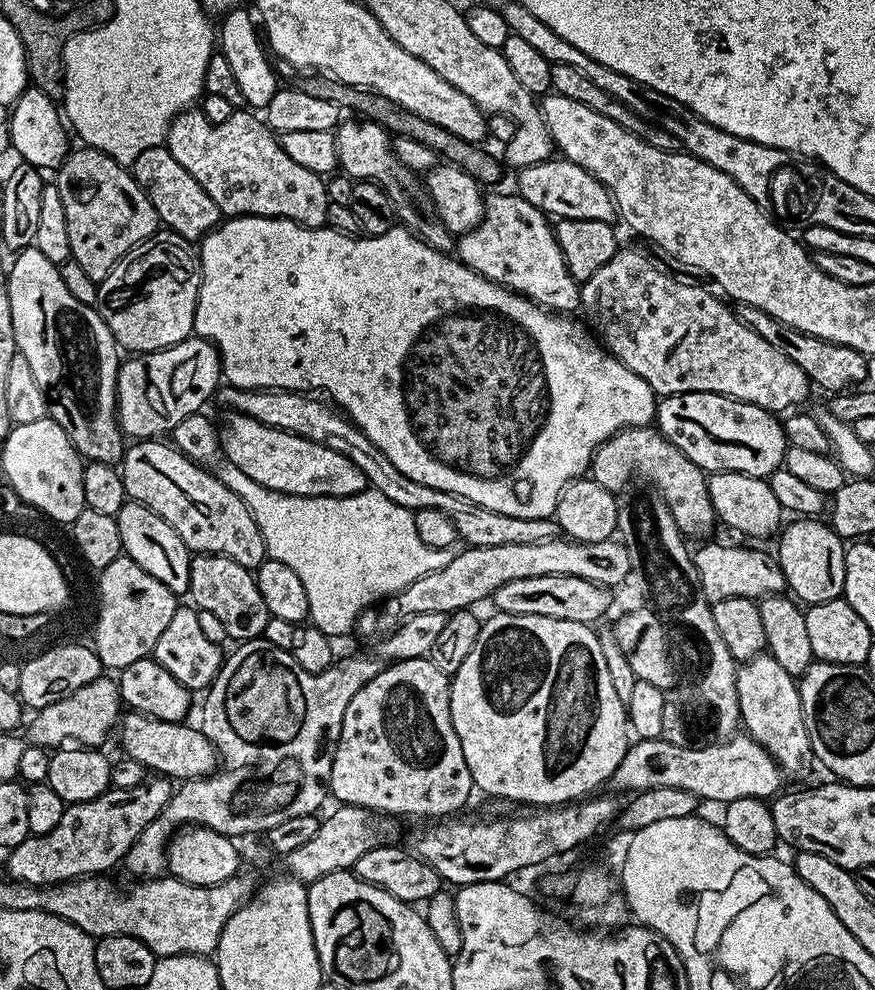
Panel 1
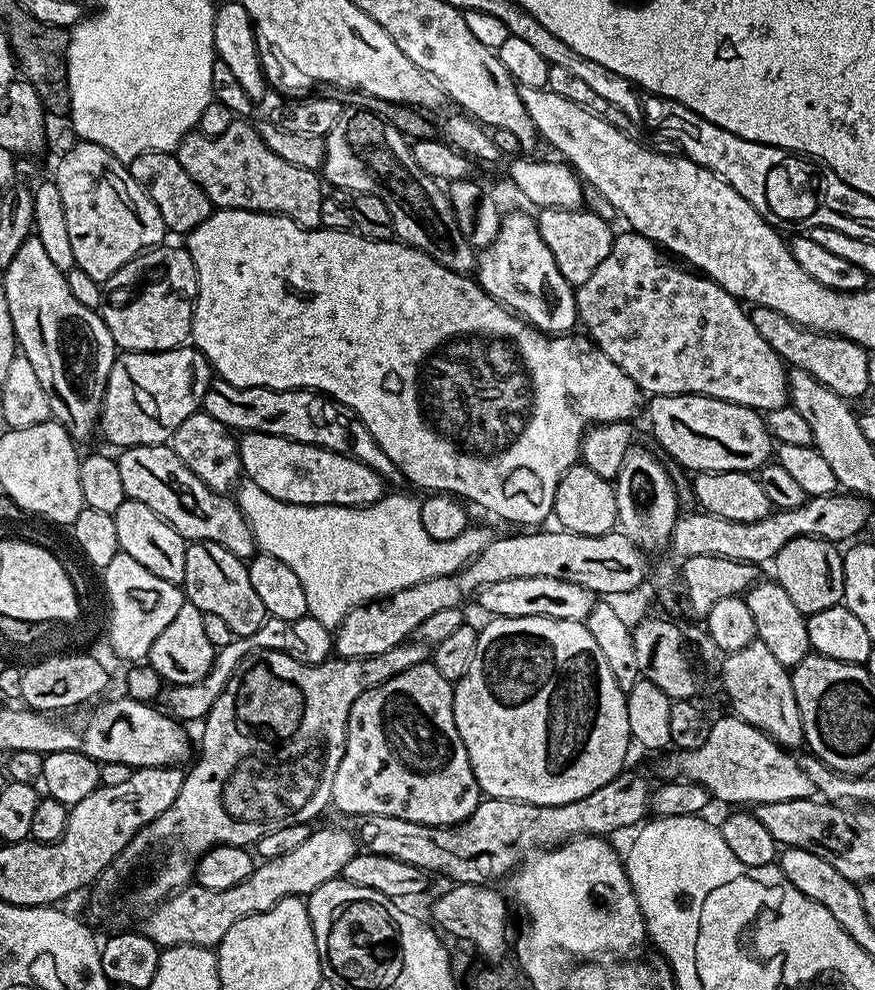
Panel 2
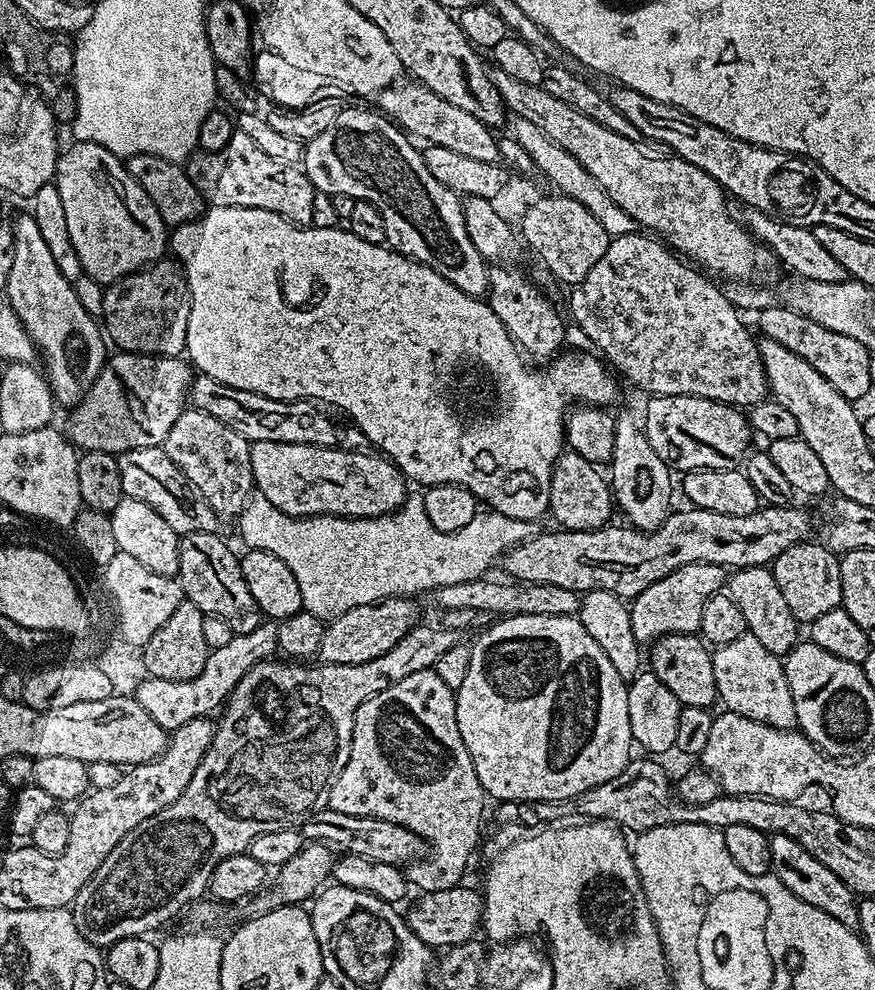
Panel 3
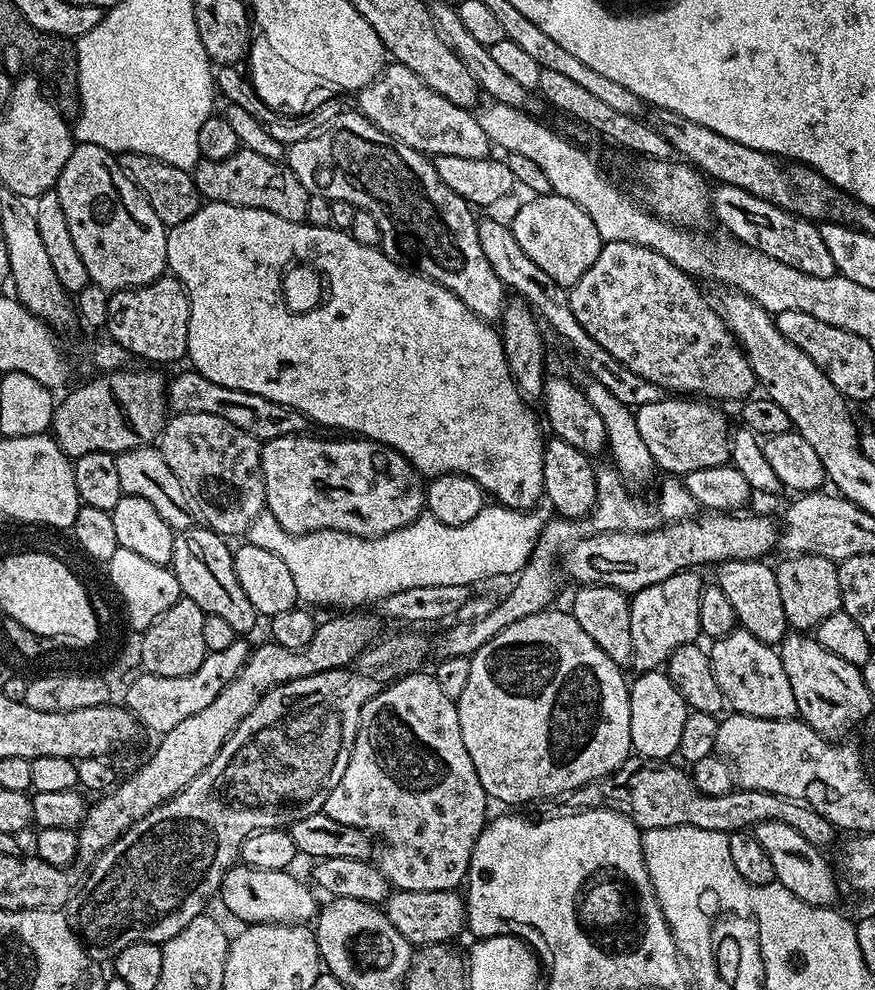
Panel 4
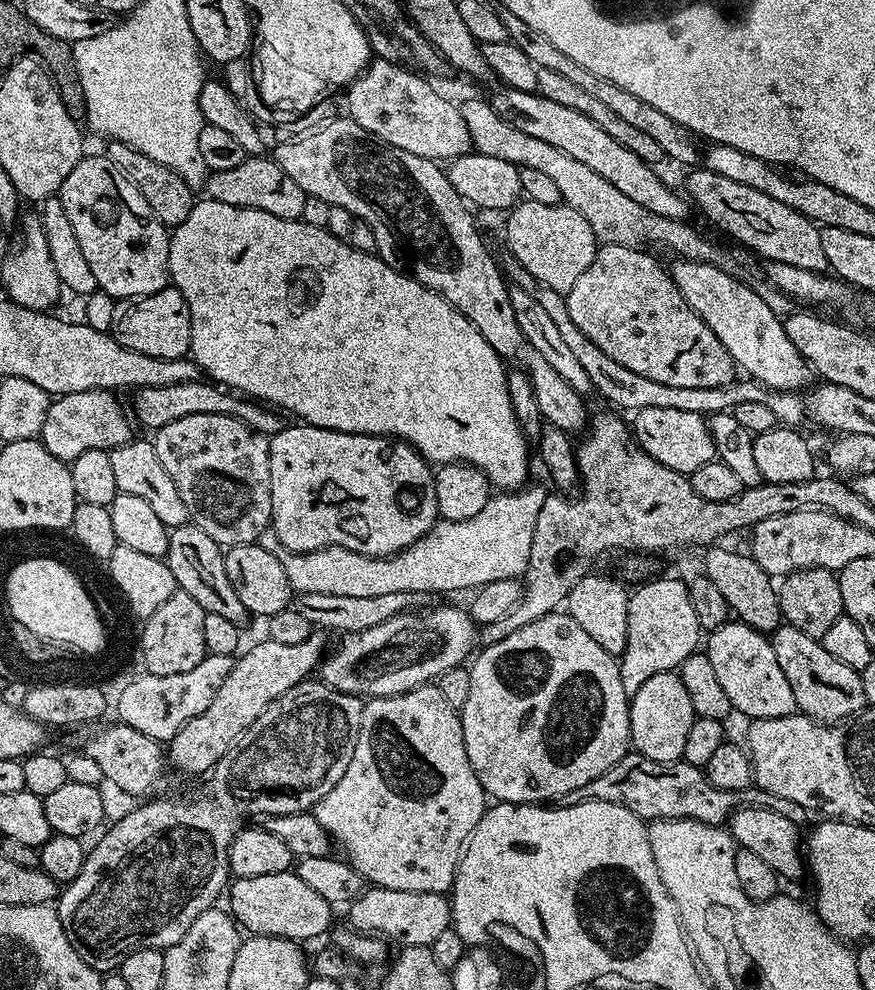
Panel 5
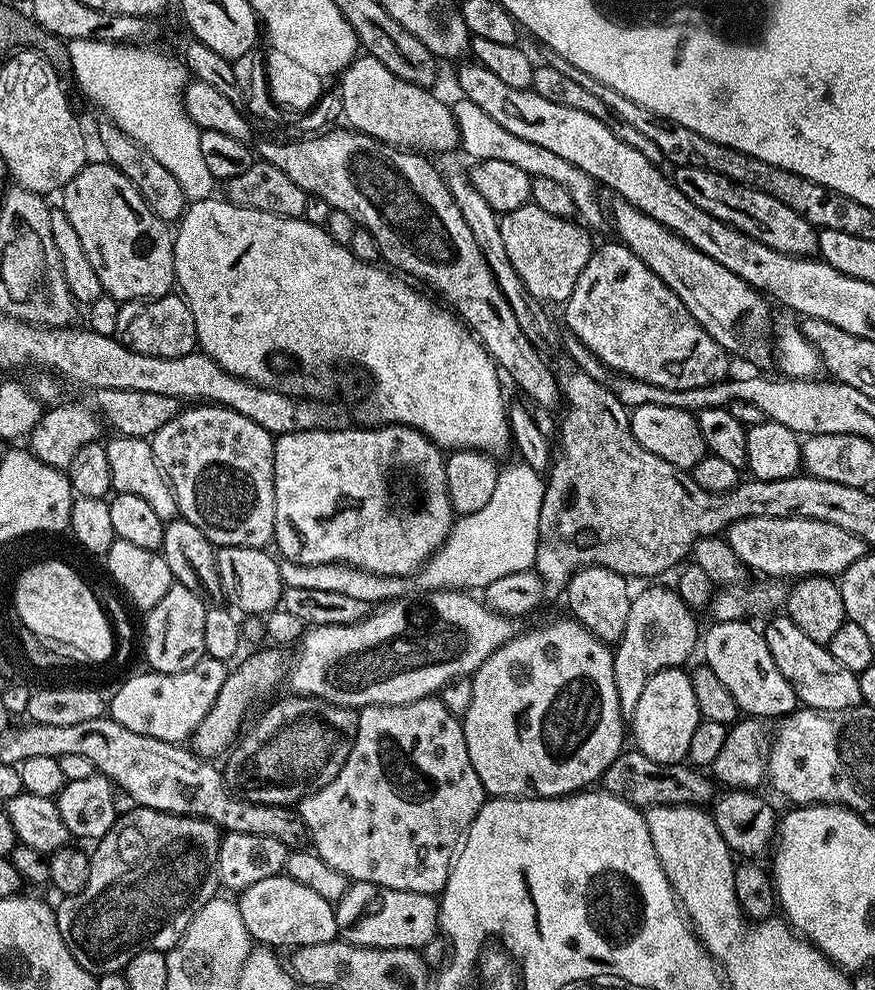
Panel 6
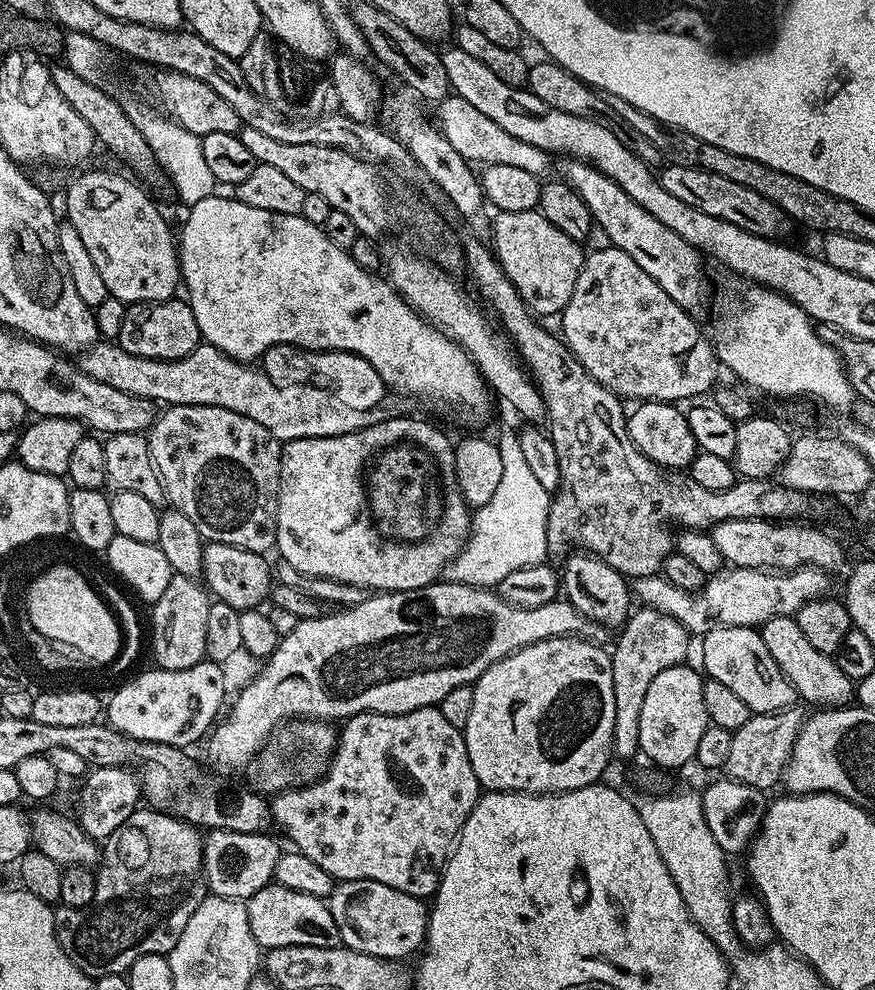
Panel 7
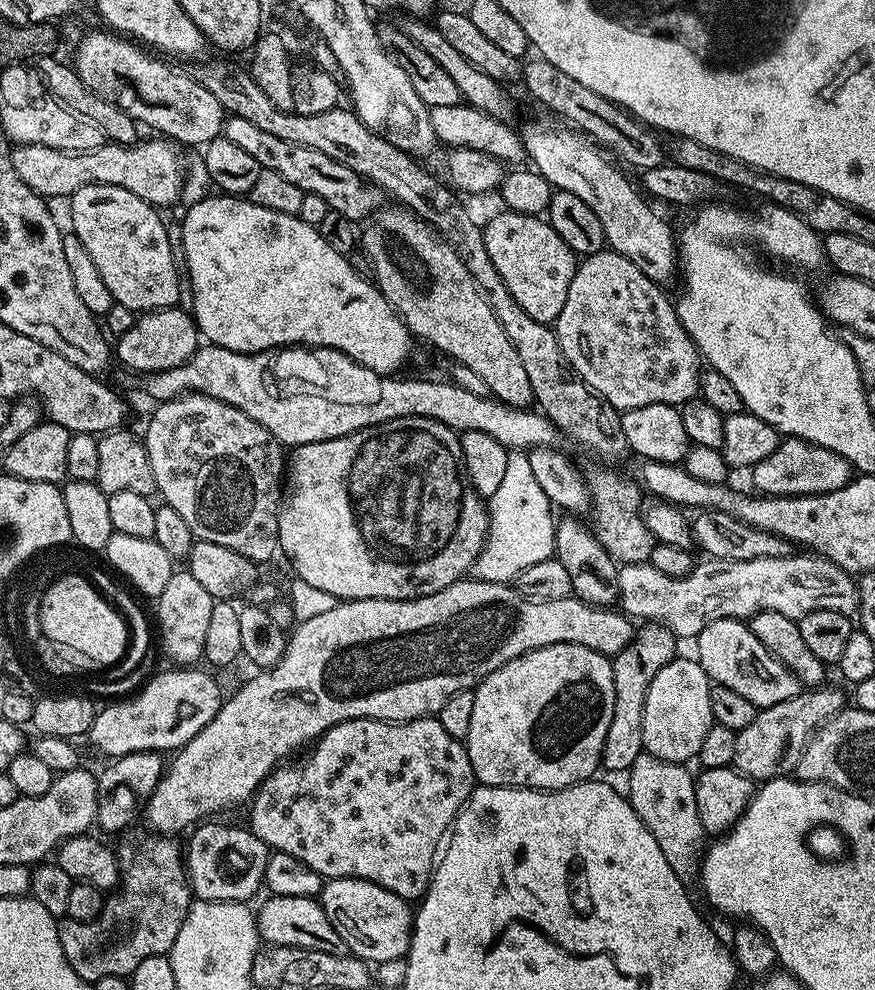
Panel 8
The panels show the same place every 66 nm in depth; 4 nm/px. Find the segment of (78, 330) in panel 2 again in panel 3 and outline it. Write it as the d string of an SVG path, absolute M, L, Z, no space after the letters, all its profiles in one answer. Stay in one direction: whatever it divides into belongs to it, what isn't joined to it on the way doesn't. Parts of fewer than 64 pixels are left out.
M24 214L17 220L11 221L14 238L14 266L10 270L8 287L6 289L7 303L18 314L22 326L30 334L30 338L36 343L36 351L39 359L44 359L42 363L43 371L48 377L48 384L52 387L52 397L56 399L57 405L61 409L71 410L82 402L82 398L90 390L90 386L98 378L106 359L104 344L106 336L98 323L97 317L86 314L82 302L78 302L78 294L73 281L62 278L62 270L54 262L54 257L50 255L50 249L42 239L42 234L38 234L38 222L34 222L31 214Z

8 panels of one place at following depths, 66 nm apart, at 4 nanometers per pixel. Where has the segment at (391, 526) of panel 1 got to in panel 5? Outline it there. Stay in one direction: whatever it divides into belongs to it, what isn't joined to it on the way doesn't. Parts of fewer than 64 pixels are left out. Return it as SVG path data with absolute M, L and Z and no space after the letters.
M529 483L515 490L493 495L474 518L466 522L437 519L436 525L418 542L395 556L363 556L345 548L320 548L317 552L289 552L275 532L269 530L259 544L280 557L297 593L338 594L347 597L373 597L398 591L464 592L483 584L523 577L530 562L530 542L534 542L534 522L542 510L546 492Z

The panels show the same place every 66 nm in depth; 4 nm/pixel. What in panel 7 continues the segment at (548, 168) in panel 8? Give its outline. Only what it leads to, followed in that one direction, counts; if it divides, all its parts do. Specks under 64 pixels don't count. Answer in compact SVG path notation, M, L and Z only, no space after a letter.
M575 158L565 161L563 181L581 196L593 221L608 235L607 243L630 254L630 258L634 258L634 262L638 262L638 266L642 266L642 270L646 270L646 274L650 274L650 278L654 278L654 282L658 282L658 286L662 286L662 290L666 290L666 294L670 294L678 306L691 313L702 307L708 296L708 280L704 277L705 261L701 253L690 246L686 238L678 238L674 230L662 226L662 222L658 222L650 210L642 210L642 206L638 206L638 202L634 202L634 198L630 198L622 186L618 186L618 182L599 172L593 164Z

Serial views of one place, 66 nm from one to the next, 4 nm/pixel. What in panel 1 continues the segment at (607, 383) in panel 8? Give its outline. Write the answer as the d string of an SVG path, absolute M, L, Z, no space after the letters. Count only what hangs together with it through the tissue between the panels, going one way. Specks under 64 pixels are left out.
M621 247L606 266L594 273L594 278L580 284L580 308L588 315L587 323L600 343L626 367L634 370L642 382L649 384L657 397L683 392L713 392L750 402L773 414L784 414L803 405L800 403L807 398L810 389L808 376L802 374L799 366L790 362L786 354L758 338L758 334L743 324L715 291L712 292L707 292L700 284L687 284L663 272L636 248Z

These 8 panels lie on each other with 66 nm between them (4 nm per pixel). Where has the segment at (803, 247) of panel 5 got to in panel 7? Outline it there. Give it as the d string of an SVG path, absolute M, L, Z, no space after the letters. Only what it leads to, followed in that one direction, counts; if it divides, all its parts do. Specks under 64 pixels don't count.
M665 163L659 169L658 175L662 190L674 194L674 198L702 210L702 214L714 214L714 218L734 222L734 226L742 226L742 230L772 238L777 235L776 231L786 224L783 210L774 206L770 198L762 198L762 194L750 190L747 186L738 186L738 182L730 182L730 178L710 174L710 170L690 170L686 166Z

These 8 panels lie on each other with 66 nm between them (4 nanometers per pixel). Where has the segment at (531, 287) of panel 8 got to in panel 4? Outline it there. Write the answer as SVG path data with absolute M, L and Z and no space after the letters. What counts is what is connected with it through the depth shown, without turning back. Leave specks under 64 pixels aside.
M555 194L533 195L510 219L510 227L514 238L518 238L518 246L526 250L526 255L534 261L554 282L571 286L594 266L605 242L598 234L593 219L578 202L571 201Z

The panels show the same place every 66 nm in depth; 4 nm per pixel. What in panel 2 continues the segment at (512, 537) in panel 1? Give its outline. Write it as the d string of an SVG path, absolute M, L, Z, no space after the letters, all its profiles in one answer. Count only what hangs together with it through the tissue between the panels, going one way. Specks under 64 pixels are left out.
M216 378L206 390L202 410L210 414L210 418L218 418L218 422L237 433L274 434L294 442L325 448L370 466L374 474L384 479L385 485L401 483L398 466L390 462L386 450L382 450L382 446L378 446L370 430L366 430L366 422L362 422L362 418L358 418L350 406L333 400L322 392L314 392L307 388L243 388Z

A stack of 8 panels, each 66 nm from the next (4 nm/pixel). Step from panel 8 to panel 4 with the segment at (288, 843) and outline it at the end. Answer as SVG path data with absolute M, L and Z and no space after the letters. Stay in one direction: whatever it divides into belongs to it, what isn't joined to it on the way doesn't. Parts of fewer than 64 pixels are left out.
M413 670L401 675L389 688L388 685L381 687L380 693L374 698L370 698L370 702L366 702L366 706L362 706L360 725L356 731L354 750L350 754L346 774L342 774L338 786L334 786L334 790L330 790L330 798L326 798L322 810L330 818L334 818L334 822L342 822L346 826L361 828L363 832L369 833L373 837L379 838L381 836L388 843L388 849L381 854L380 860L378 856L378 867L393 889L402 892L451 892L459 889L465 883L476 839L480 836L486 823L486 817L489 815L487 812L490 798L484 792L482 782L478 782L474 762L470 762L470 754L466 754L466 746L462 743L462 730L458 722L456 701L446 698L446 693L442 691L442 686L438 686L436 677L431 671L424 671Z

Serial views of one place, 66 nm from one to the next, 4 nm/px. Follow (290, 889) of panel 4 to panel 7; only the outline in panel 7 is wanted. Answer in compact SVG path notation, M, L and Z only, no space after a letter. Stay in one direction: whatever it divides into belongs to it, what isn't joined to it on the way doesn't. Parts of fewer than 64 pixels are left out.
M270 883L258 894L246 901L250 918L250 934L261 946L269 950L286 946L338 947L340 935L334 922L334 914L330 914L325 901L314 898L310 894L298 894L298 890L286 890L286 886Z

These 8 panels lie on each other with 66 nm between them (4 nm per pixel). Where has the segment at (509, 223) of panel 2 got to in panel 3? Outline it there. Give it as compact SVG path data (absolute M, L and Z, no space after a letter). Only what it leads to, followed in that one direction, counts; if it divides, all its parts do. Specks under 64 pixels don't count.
M516 266L493 267L488 273L486 299L502 326L506 326L513 345L536 363L533 365L544 366L565 347L564 320L559 310L518 269Z

